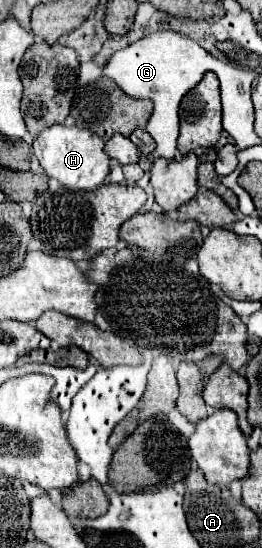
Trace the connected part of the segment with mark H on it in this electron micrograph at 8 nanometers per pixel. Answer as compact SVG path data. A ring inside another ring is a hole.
M51 125L33 141L33 155L39 159L47 177L57 179L61 185L73 191L91 191L103 185L109 175L109 157L103 151L103 139L89 129Z

